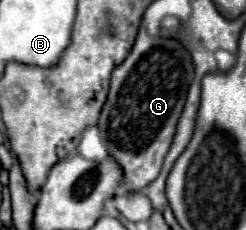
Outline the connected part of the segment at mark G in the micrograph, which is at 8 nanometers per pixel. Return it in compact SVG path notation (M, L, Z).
M145 28L139 30L125 62L113 70L111 90L97 126L107 142L107 152L125 172L125 190L143 190L157 178L165 152L171 148L193 76L195 68L185 44L165 30L147 34Z

